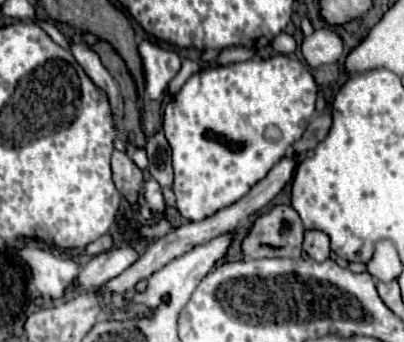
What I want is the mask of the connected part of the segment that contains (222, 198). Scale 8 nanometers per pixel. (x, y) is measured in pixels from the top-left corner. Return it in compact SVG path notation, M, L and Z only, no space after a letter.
M275 54L262 59L255 56L246 62L208 68L192 74L182 90L164 110L162 132L172 150L176 208L186 220L200 222L220 208L238 202L268 170L278 164L290 146L300 140L316 104L316 82L308 68L293 56Z

